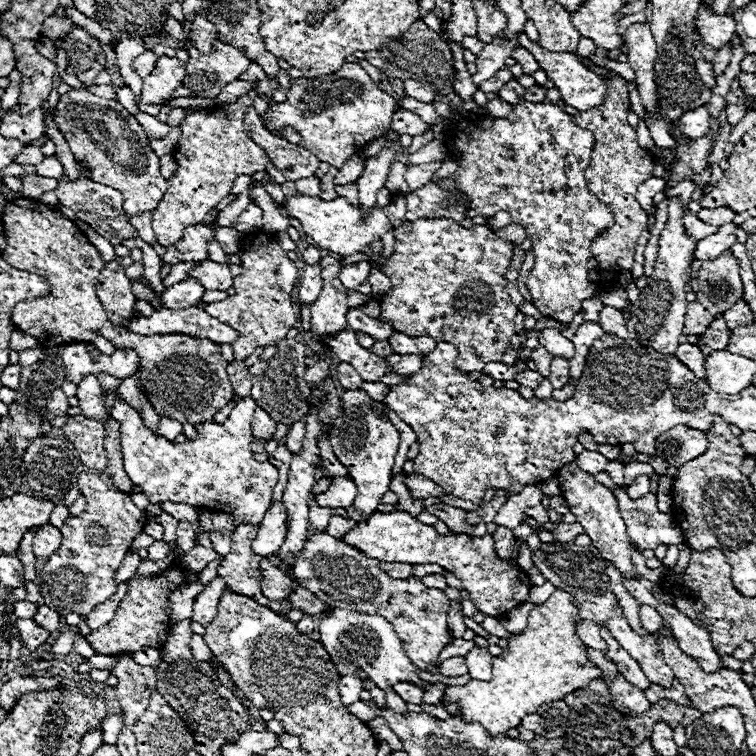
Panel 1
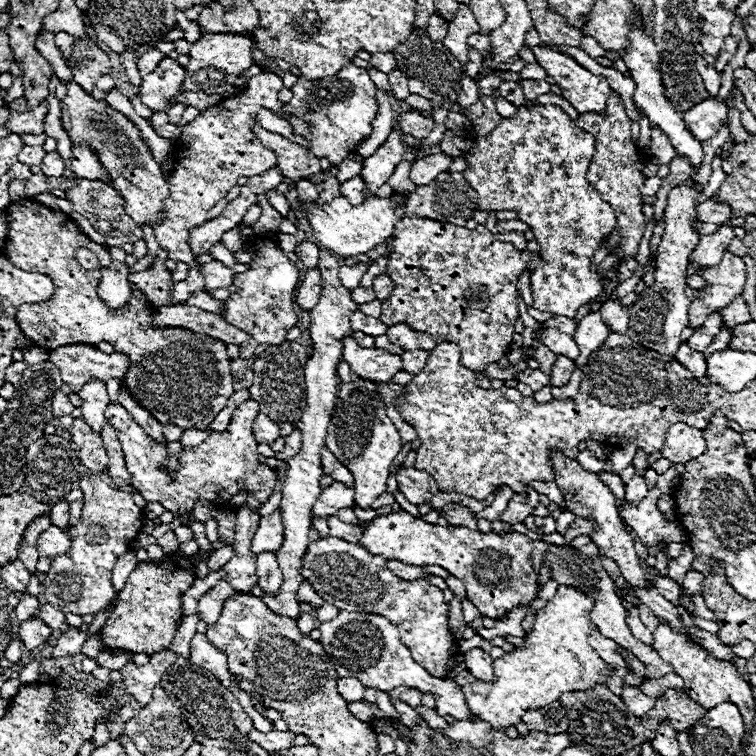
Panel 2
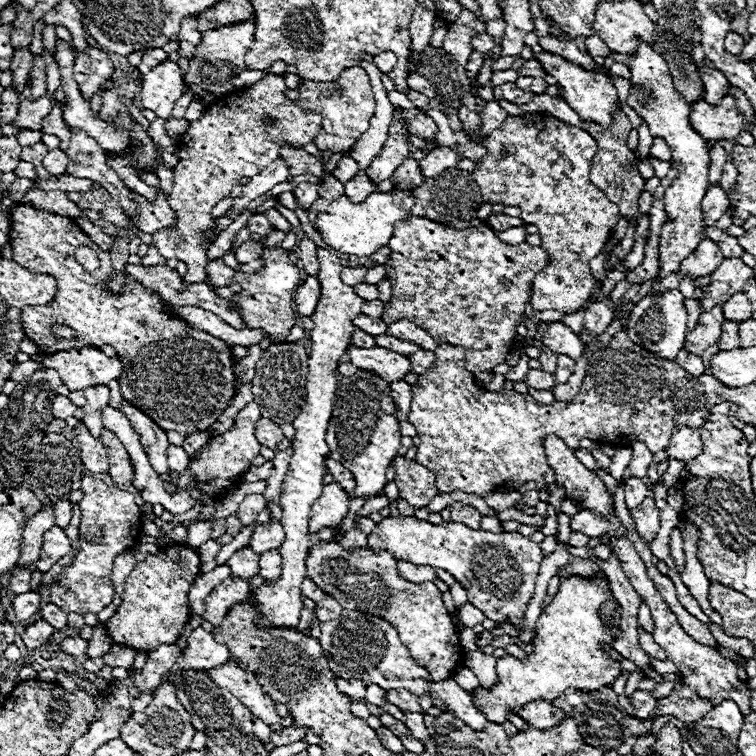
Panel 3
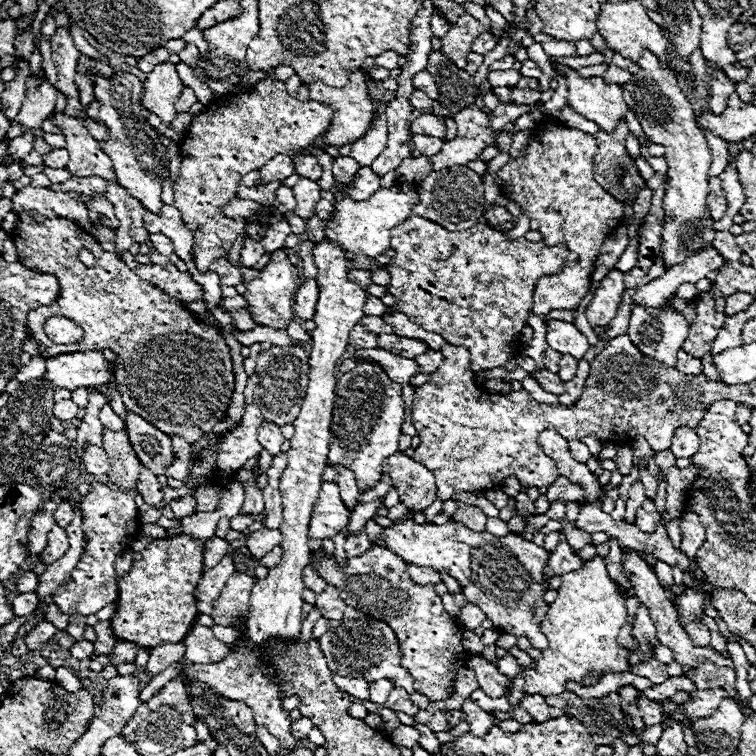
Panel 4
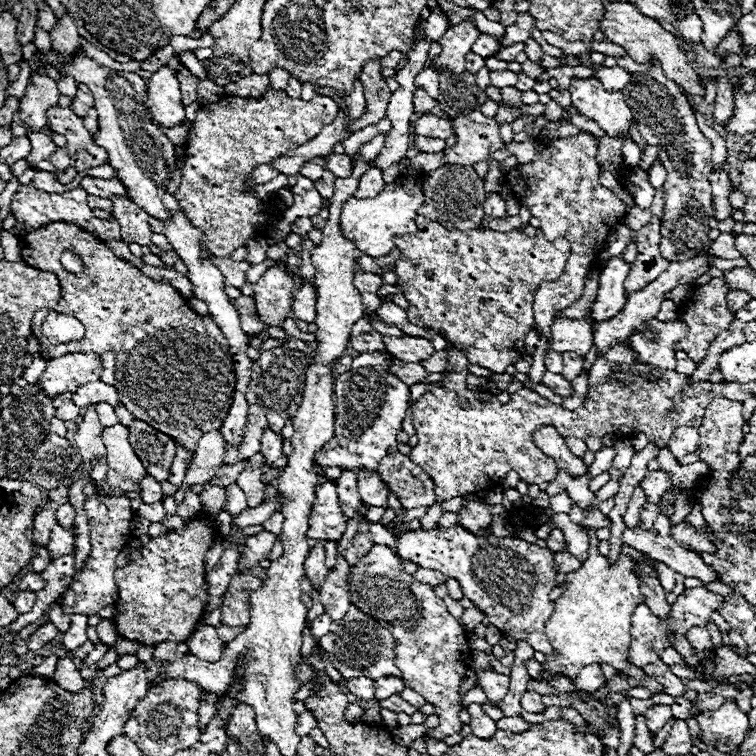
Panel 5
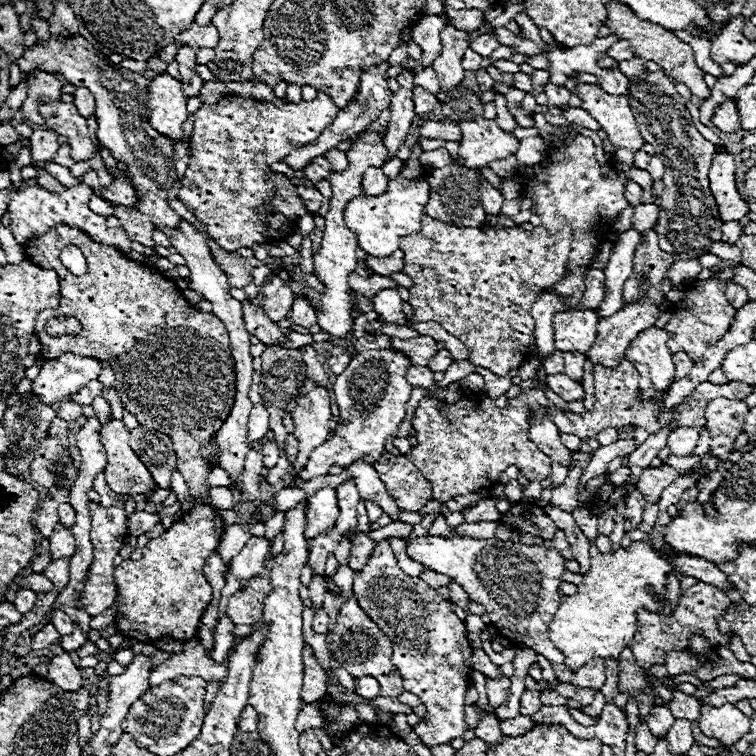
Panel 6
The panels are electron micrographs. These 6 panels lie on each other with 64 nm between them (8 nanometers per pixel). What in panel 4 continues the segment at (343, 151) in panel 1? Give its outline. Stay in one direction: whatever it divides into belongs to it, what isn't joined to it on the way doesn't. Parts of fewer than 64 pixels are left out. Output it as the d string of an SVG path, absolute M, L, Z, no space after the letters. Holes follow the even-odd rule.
M360 70L350 74L350 82L344 88L332 88L332 86L326 86L322 82L312 82L310 84L310 100L328 102L334 108L334 118L330 122L330 132L326 134L326 140L328 140L330 146L342 146L346 142L354 142L370 128L372 102L370 102L370 96L368 96L366 82L364 82L364 74Z

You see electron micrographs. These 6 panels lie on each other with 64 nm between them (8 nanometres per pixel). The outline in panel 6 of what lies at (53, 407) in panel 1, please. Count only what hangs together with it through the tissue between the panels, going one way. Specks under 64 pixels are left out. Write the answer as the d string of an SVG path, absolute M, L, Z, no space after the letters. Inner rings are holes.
M64 402L62 404L62 408L58 410L58 418L62 418L62 420L78 420L80 416L82 416L82 408L84 406L80 406L80 404L74 404L74 402Z

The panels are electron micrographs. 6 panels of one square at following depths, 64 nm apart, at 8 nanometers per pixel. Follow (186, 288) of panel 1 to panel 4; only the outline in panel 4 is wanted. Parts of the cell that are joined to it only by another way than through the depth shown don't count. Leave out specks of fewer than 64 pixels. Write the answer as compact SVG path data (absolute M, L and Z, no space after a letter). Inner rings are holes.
M272 78L258 82L254 92L218 96L192 120L180 142L180 152L184 156L182 156L180 176L174 182L174 202L176 202L174 206L182 212L186 226L196 236L194 260L198 270L208 270L208 264L212 264L212 260L226 256L232 244L248 230L248 218L228 218L220 214L220 208L226 206L232 198L236 198L236 188L240 186L240 178L252 170L262 168L276 154L308 146L310 142L314 142L318 134L322 134L330 126L330 120L332 120L332 106L312 100L300 102L286 92L282 82L276 82ZM150 234L150 242L152 242L152 246L154 246L160 254L172 254L172 252L174 252L172 242L170 242L164 234Z

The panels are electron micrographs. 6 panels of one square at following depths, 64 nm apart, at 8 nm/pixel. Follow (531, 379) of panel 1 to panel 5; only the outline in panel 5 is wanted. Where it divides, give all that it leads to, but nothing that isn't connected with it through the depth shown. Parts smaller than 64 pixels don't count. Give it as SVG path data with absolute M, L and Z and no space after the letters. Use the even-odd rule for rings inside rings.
M546 372L546 374L544 374L544 378L542 378L542 384L544 384L544 386L548 386L548 388L552 388L552 392L554 392L554 394L564 396L564 398L568 398L568 396L572 396L572 394L574 394L572 384L570 384L562 374Z

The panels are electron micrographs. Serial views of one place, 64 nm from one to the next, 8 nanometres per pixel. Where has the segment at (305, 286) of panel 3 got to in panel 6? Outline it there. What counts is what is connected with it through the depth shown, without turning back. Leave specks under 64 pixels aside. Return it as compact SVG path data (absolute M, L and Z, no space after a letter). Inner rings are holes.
M296 298L294 304L292 304L290 320L292 320L292 324L310 328L310 326L316 324L316 310L314 310L314 306L312 306L308 300L304 300L304 298Z

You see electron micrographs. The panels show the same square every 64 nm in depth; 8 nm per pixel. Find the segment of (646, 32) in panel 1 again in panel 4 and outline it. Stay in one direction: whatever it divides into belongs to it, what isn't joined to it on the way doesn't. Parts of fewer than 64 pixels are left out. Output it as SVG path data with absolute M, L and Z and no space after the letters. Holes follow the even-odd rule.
M644 50L636 64L640 66L640 72L636 72L632 80L624 84L624 102L642 124L644 136L652 144L662 144L668 150L668 154L664 154L668 164L668 186L664 196L666 216L662 226L662 258L666 266L674 266L700 252L700 248L710 246L714 240L714 220L706 204L710 194L708 168L712 154L702 130L696 124L690 102L676 82L676 76L662 68L660 60L650 50ZM638 306L630 316L626 330L628 338L646 354L666 366L676 364L676 354L688 336L688 322L676 310L664 312L662 308Z

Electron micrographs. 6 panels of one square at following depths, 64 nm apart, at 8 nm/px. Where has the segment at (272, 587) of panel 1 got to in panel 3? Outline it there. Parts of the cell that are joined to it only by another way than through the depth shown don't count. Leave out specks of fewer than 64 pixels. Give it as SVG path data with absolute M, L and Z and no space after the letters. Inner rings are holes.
M270 550L270 552L264 552L260 554L260 574L266 578L266 580L276 580L280 576L280 562L282 562L282 556L278 550Z

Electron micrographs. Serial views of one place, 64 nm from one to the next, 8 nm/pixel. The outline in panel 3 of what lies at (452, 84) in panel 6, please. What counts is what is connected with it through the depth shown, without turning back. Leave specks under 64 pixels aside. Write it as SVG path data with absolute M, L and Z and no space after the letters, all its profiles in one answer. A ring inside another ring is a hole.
M462 10L458 14L458 18L448 24L448 30L446 30L444 46L442 48L448 54L452 54L460 62L460 66L464 66L468 62L470 52L472 52L470 40L476 34L482 34L484 28L486 28L486 24L480 22L470 10Z

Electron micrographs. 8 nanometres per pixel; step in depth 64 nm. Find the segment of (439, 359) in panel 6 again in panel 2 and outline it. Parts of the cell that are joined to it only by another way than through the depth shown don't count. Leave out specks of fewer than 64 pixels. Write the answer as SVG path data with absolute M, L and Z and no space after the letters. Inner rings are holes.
M408 350L404 352L402 356L402 362L404 362L404 370L410 372L410 374L418 374L422 372L422 368L426 366L428 358L430 358L430 352L424 352L424 350Z

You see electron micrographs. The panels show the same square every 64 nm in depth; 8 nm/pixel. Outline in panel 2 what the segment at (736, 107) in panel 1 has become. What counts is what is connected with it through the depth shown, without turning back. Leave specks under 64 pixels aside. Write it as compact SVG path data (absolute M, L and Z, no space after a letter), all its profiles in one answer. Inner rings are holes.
M732 99L726 100L726 105L729 108L728 117L729 117L729 126L728 129L732 137L738 142L744 142L749 137L750 134L744 129L740 120L740 111L734 106Z

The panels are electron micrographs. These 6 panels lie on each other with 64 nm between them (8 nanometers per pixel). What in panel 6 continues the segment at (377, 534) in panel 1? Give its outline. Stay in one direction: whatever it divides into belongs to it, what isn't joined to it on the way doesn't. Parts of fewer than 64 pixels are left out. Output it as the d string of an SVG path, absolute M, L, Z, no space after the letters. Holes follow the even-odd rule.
M422 536L410 542L406 546L406 552L412 560L422 562L424 568L434 570L438 574L446 574L454 582L458 582L470 596L470 600L484 606L484 610L490 614L492 626L496 626L502 632L502 636L510 640L510 644L522 644L536 650L536 654L542 654L554 666L558 680L570 682L578 688L600 690L604 686L604 658L592 658L592 662L586 662L584 666L580 666L580 670L572 672L564 666L564 656L556 646L552 646L552 640L548 638L548 626L564 598L558 586L562 584L562 574L566 572L566 566L564 556L558 550L546 550L544 546L512 544L496 538L488 542L478 542L474 538L462 536ZM558 668L562 668L562 674L558 674Z

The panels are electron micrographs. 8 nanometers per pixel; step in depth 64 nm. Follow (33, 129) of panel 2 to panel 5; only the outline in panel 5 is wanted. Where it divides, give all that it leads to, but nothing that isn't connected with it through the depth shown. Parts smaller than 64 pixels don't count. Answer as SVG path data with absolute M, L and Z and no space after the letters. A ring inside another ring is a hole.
M32 74L26 86L26 94L20 102L18 116L28 128L44 128L46 126L46 110L58 104L58 84L40 74Z

